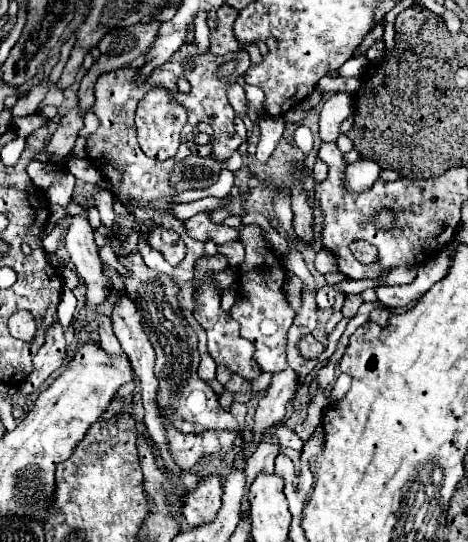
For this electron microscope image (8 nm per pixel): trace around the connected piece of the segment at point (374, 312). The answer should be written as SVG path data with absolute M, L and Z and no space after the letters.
M373 307L371 309L371 313L369 313L369 319L373 319L375 323L379 323L379 325L385 325L387 323L387 319L393 315L393 313L397 313L397 311L393 311L393 309L387 309L387 307Z

